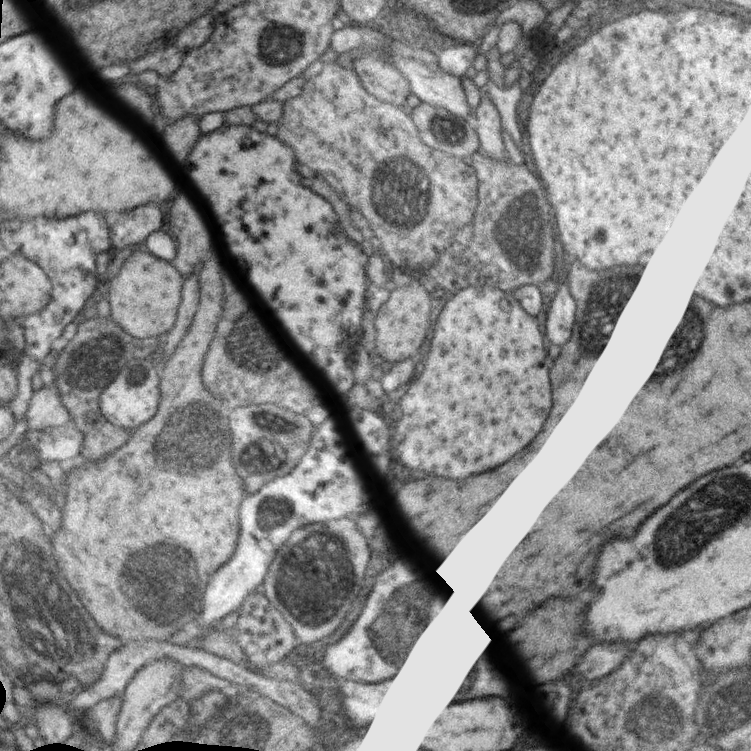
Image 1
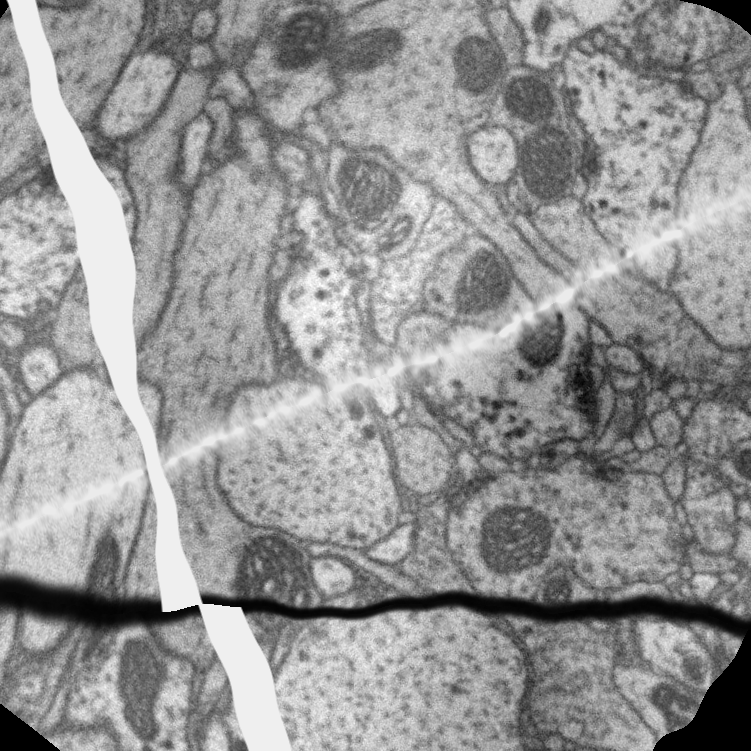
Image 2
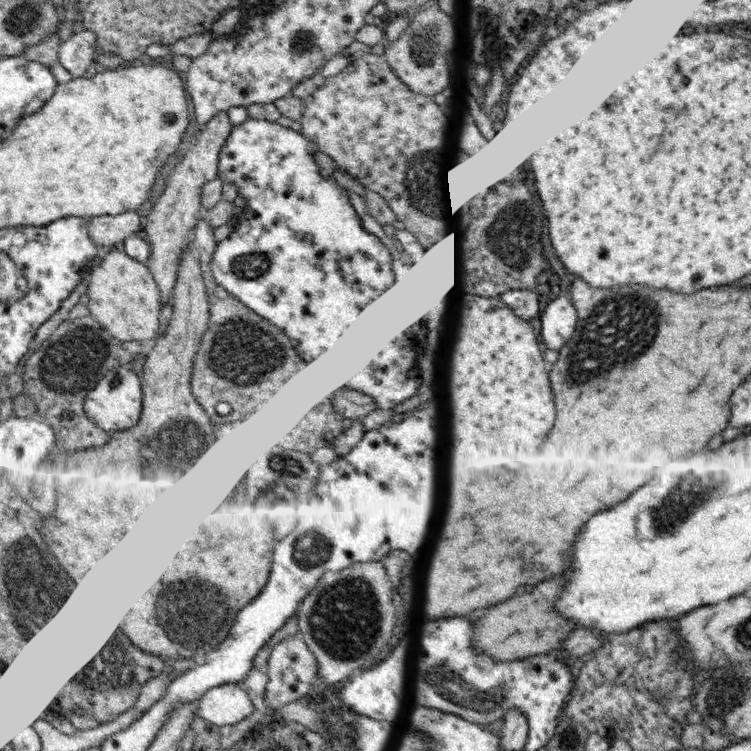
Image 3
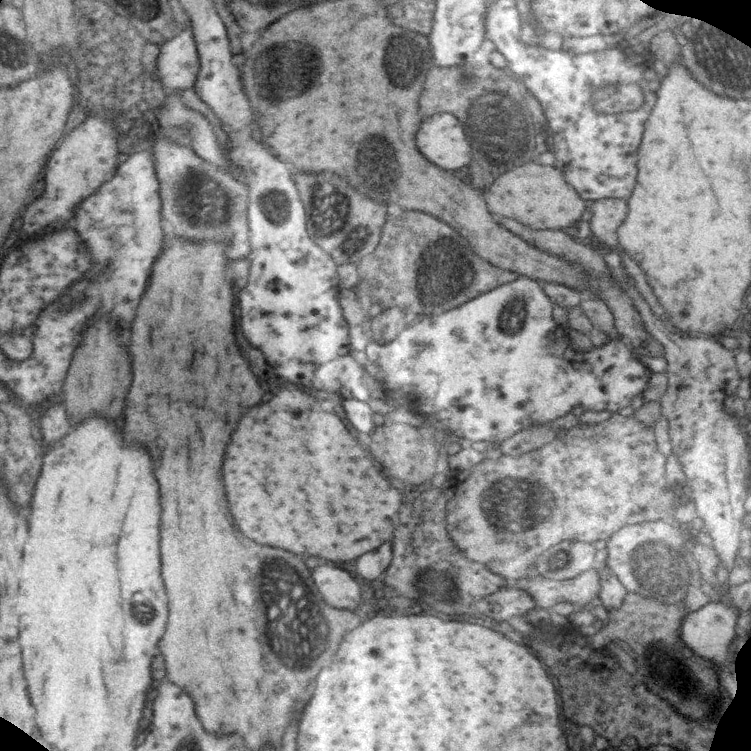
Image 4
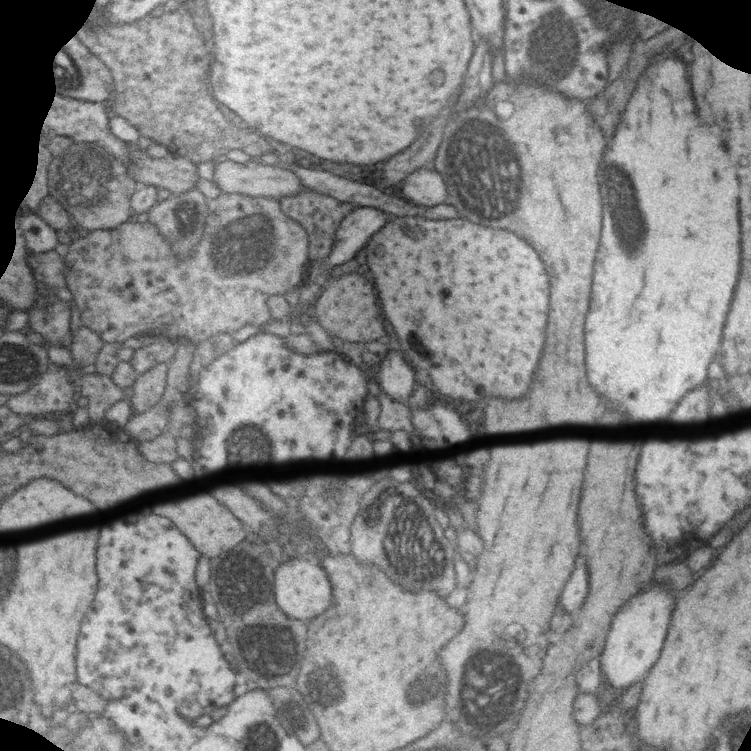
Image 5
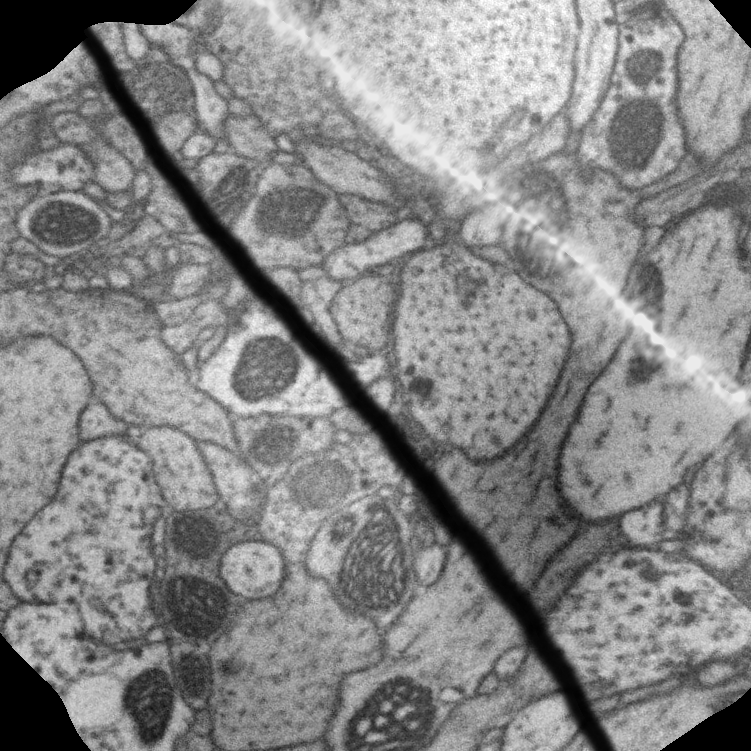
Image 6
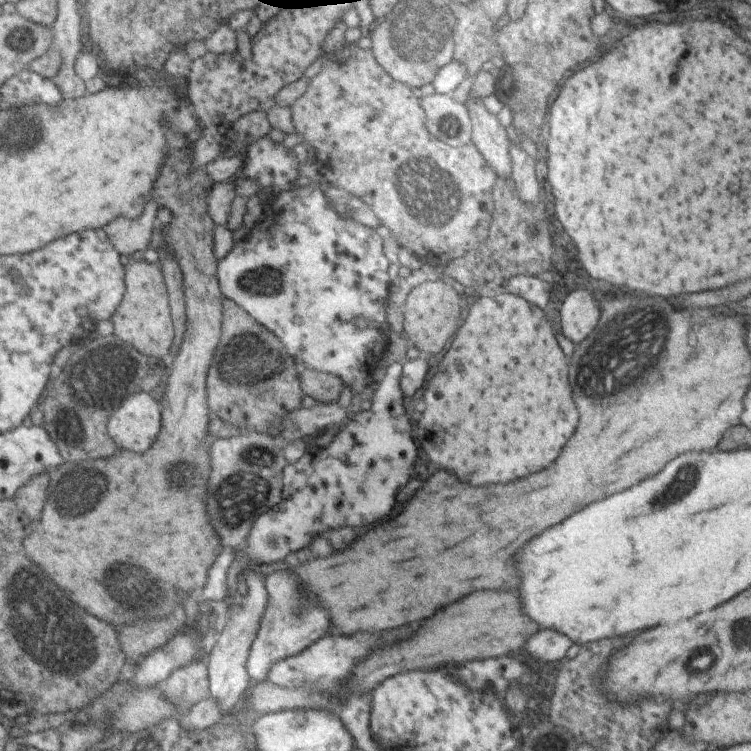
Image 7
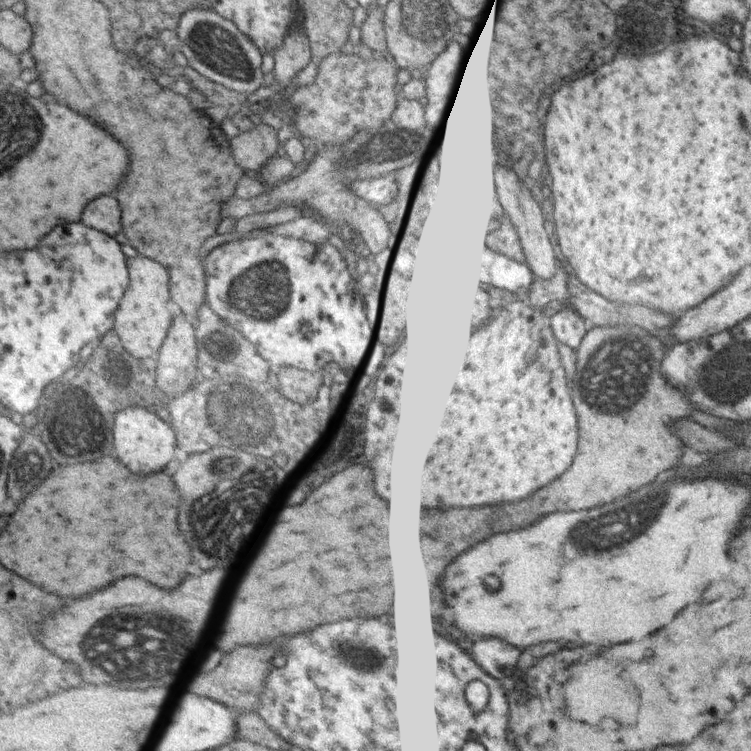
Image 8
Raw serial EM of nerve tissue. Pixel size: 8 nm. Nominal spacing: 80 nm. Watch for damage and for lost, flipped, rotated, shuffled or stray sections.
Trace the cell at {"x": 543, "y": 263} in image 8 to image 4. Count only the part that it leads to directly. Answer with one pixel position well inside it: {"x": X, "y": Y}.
{"x": 580, "y": 590}

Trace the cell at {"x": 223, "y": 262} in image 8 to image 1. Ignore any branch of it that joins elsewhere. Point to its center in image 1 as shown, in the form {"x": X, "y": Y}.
{"x": 300, "y": 313}

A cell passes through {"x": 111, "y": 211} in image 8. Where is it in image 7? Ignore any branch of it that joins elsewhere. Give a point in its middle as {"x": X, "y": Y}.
{"x": 132, "y": 237}

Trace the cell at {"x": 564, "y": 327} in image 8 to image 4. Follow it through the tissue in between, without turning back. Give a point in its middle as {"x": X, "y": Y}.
{"x": 338, "y": 586}

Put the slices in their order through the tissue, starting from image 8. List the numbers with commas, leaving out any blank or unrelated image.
8, 6, 5, 2, 7, 4, 3, 1

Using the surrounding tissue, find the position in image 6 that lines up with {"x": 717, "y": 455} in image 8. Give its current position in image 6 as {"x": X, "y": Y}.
{"x": 661, "y": 221}

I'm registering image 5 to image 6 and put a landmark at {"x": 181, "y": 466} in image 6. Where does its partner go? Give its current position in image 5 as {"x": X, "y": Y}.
{"x": 200, "y": 511}

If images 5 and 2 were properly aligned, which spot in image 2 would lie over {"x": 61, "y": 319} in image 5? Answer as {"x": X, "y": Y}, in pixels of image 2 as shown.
{"x": 696, "y": 500}

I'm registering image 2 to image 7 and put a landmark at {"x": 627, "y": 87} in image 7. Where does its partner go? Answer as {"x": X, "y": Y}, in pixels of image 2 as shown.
{"x": 484, "y": 723}

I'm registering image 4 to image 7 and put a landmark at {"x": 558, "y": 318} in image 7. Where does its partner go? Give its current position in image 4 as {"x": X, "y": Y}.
{"x": 344, "y": 564}

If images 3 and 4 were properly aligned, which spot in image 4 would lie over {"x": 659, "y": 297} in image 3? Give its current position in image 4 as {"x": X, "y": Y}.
{"x": 312, "y": 686}

